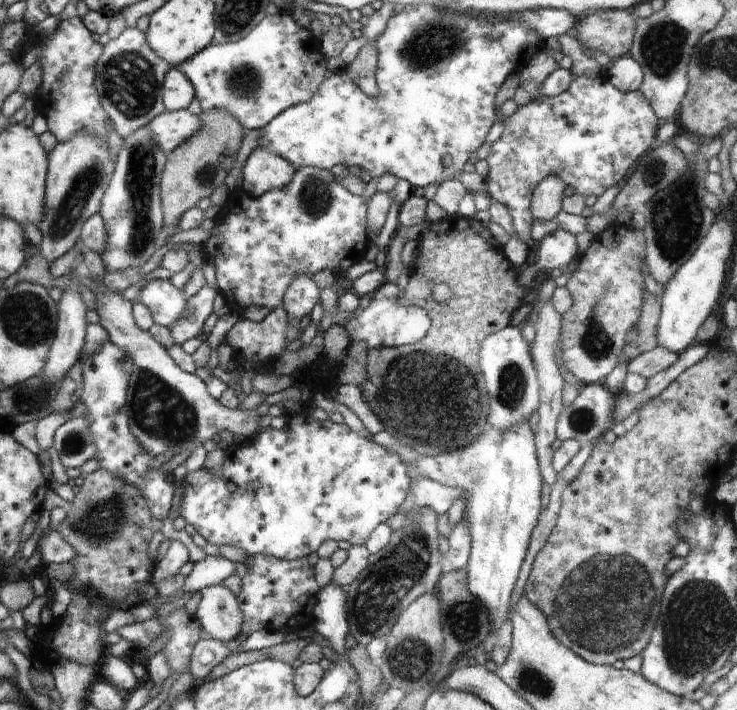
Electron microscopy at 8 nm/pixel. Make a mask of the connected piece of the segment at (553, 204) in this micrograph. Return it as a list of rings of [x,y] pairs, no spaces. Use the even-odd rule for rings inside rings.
[[[556,176],[544,178],[532,195],[532,217],[536,220],[550,220],[562,211],[566,187],[567,185]]]

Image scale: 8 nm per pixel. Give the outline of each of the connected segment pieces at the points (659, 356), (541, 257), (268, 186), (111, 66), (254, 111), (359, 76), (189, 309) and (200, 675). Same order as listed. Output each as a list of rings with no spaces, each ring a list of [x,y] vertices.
[[[657,346],[630,359],[626,364],[627,372],[650,378],[657,372],[670,368],[676,360],[678,360],[678,355],[675,352]]]
[[[556,230],[539,242],[536,264],[542,270],[566,268],[575,258],[577,250],[574,234],[566,230]]]
[[[255,148],[242,168],[242,188],[249,196],[260,196],[268,190],[284,188],[296,172],[288,160],[266,150]]]
[[[136,26],[126,28],[117,38],[103,45],[102,54],[96,62],[94,88],[120,138],[128,138],[166,110],[163,82],[170,67],[146,42],[146,32]]]
[[[290,9],[266,15],[248,34],[233,43],[210,43],[204,50],[176,66],[192,83],[202,112],[220,110],[234,116],[247,131],[268,126],[280,112],[288,107],[308,102],[316,88],[329,74],[327,57],[321,51],[320,38],[307,28],[294,22]]]
[[[374,43],[360,48],[358,56],[347,66],[347,73],[352,82],[362,89],[366,96],[378,96],[378,82],[376,82],[376,68],[378,64],[378,50]]]
[[[204,285],[197,294],[187,298],[184,314],[169,328],[175,344],[181,345],[202,334],[204,322],[212,314],[212,303],[219,292],[210,287]]]
[[[210,636],[202,637],[194,646],[188,666],[194,685],[203,682],[216,664],[220,664],[230,653],[222,641]]]

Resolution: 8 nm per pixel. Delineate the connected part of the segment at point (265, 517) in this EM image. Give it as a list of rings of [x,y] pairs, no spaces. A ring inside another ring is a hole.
[[[304,412],[302,414],[294,414],[287,416],[286,424],[283,428],[273,429],[267,428],[264,432],[255,433],[247,441],[234,443],[226,446],[224,456],[224,464],[222,465],[222,476],[214,474],[206,468],[196,470],[195,472],[179,473],[178,483],[182,483],[182,502],[178,508],[178,515],[186,520],[186,524],[192,524],[196,532],[200,536],[216,546],[222,544],[230,544],[236,546],[240,550],[244,550],[248,555],[264,554],[268,556],[276,556],[282,560],[298,560],[308,557],[316,552],[324,540],[346,540],[352,545],[365,545],[374,529],[387,520],[399,510],[404,500],[410,496],[411,476],[409,467],[405,465],[397,454],[392,454],[388,448],[372,441],[371,439],[360,436],[358,432],[350,429],[346,423],[338,424],[331,421],[328,417],[324,420],[316,418],[312,412]]]

